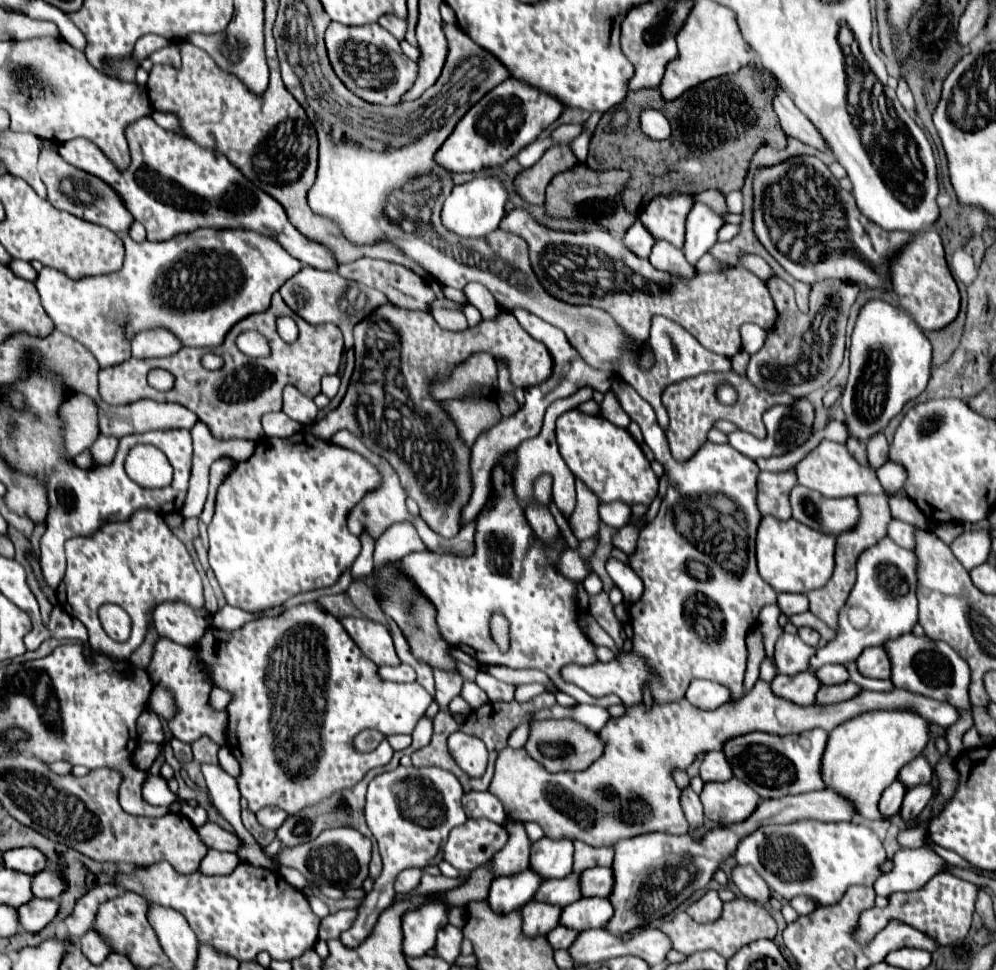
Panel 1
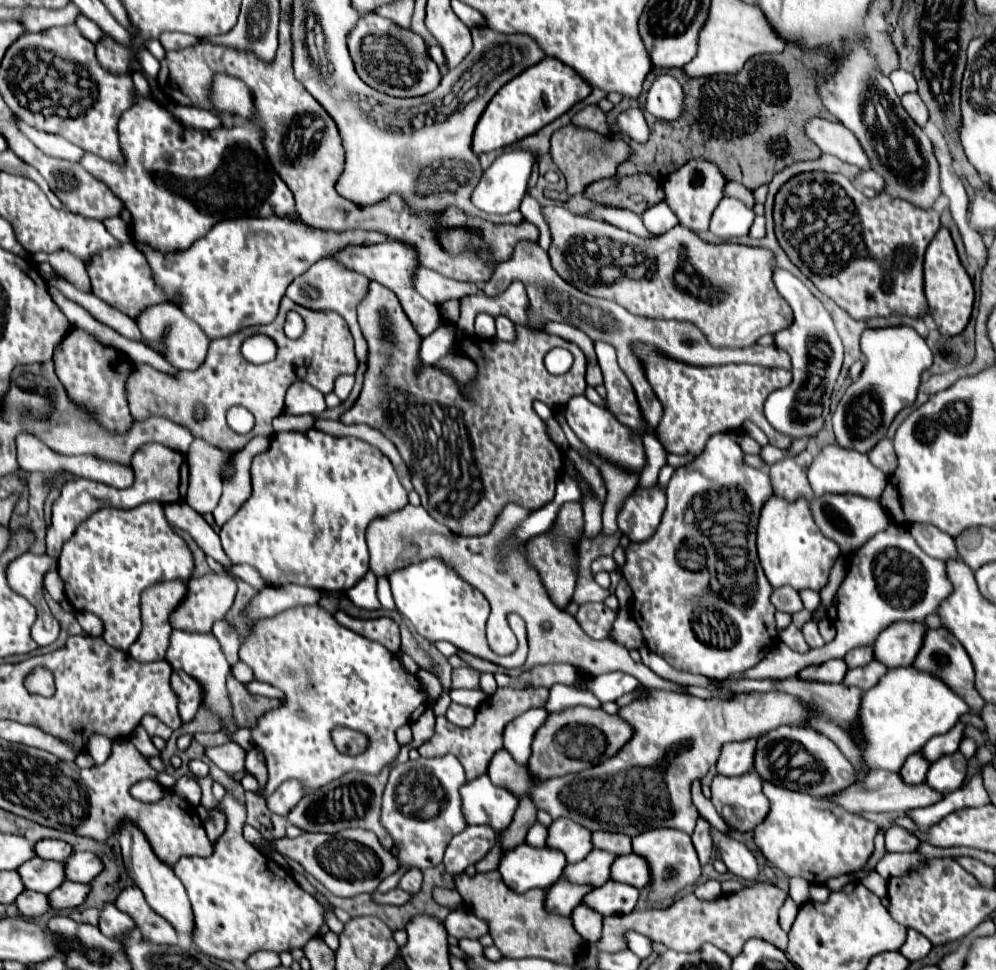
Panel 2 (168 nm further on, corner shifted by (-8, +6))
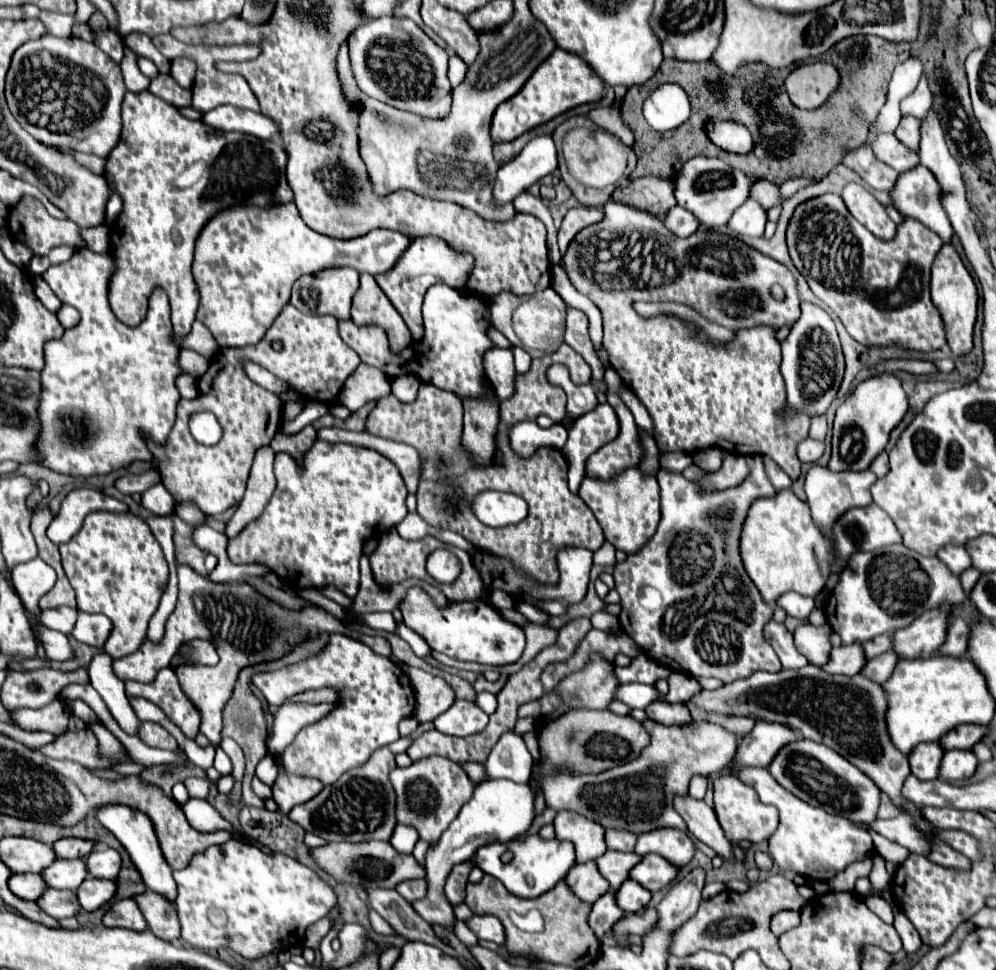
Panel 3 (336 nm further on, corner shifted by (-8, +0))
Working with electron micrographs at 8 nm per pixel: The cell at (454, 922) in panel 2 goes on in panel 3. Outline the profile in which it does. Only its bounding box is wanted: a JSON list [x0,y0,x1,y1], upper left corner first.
[466,915,506,945]

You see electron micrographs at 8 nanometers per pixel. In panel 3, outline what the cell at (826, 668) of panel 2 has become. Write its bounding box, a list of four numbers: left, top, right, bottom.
[822,643,866,675]

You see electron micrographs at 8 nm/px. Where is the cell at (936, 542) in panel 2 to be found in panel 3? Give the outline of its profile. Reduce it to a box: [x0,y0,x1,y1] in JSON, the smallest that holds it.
[938,545,972,575]

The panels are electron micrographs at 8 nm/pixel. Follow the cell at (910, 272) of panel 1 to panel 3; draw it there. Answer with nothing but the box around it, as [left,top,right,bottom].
[932,245,978,357]

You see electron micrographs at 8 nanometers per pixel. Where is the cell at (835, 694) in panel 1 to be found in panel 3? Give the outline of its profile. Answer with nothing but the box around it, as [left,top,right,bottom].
[862,651,898,683]

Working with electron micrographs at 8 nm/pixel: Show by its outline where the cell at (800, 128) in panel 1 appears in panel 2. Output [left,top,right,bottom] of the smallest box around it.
[806,117,868,169]

